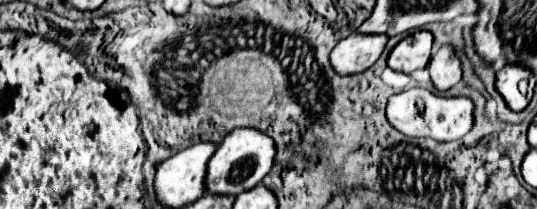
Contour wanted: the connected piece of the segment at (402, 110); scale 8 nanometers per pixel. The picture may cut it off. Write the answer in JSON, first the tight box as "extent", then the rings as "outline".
{"extent":[387,89,475,141],"outline":[[[409,89],[393,95],[387,103],[389,123],[409,137],[431,137],[435,141],[455,141],[473,129],[475,103],[469,97],[439,97],[429,89]]]}

